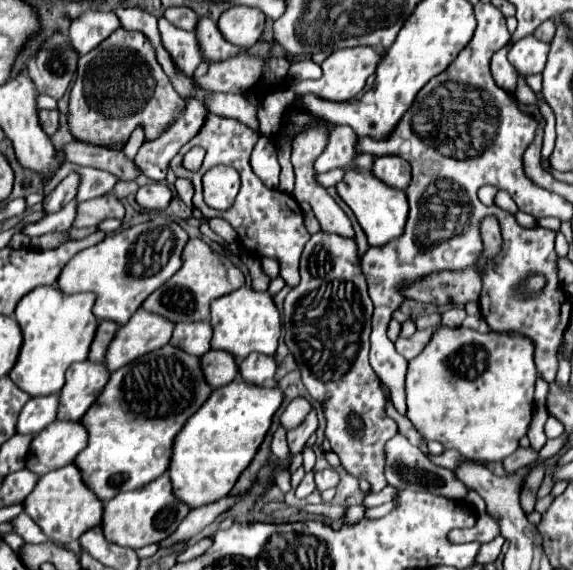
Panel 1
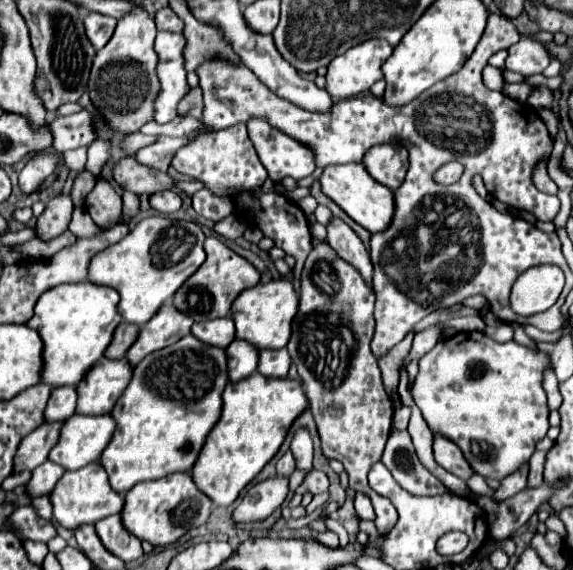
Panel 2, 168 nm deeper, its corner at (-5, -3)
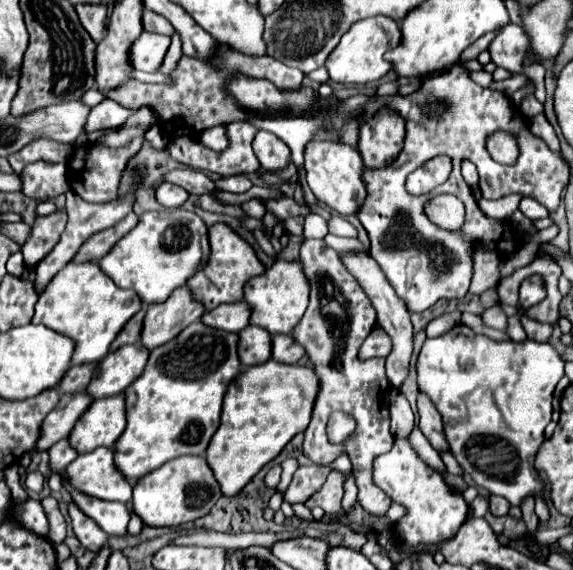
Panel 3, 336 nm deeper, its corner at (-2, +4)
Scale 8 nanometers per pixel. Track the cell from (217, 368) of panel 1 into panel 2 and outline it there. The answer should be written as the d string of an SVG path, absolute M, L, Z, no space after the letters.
M236 339L226 347L226 353L228 353L230 381L244 379L256 371L256 363L258 363L256 347L248 347L248 343L240 343L240 339Z

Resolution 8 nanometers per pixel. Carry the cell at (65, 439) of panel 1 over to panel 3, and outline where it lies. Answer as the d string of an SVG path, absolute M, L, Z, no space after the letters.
M121 394L105 400L95 400L75 422L73 432L67 438L77 454L85 454L99 446L111 448L123 434L123 430L125 430L125 400Z

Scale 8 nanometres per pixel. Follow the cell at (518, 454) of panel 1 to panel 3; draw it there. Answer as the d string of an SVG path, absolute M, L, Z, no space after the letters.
M477 496L469 506L469 516L485 516L487 508L489 508L489 498Z

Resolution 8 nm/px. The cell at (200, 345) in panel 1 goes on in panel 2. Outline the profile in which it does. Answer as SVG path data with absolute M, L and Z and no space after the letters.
M232 317L202 321L192 325L192 335L196 335L200 341L216 347L228 347L228 343L234 341L236 329L232 323Z

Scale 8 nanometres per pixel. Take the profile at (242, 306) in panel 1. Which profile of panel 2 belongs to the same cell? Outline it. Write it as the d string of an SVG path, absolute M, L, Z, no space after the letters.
M278 277L268 283L244 289L234 305L232 319L236 323L236 339L246 339L258 349L282 349L290 339L290 325L298 311L298 293L288 277Z

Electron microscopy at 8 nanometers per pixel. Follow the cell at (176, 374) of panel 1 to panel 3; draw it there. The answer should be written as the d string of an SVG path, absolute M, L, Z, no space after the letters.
M193 322L171 342L151 350L143 374L129 388L125 388L127 428L115 442L113 462L127 480L131 482L139 480L141 476L153 472L155 468L183 454L193 454L193 456L205 454L207 444L219 426L221 400L227 390L227 384L241 370L235 346L237 346L237 334L215 330L201 322Z

